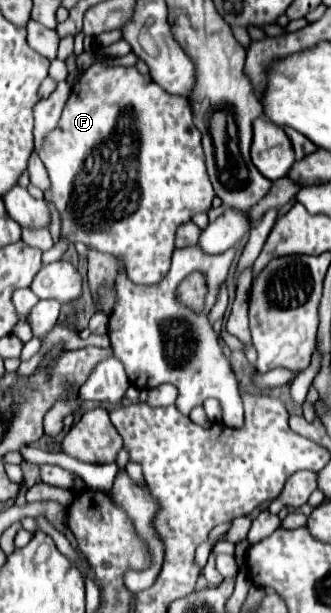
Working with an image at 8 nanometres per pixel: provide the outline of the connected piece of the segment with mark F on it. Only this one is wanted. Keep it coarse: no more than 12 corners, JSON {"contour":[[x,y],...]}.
{"contour":[[90,66],[40,160],[66,242],[168,274],[210,212],[188,100]]}

